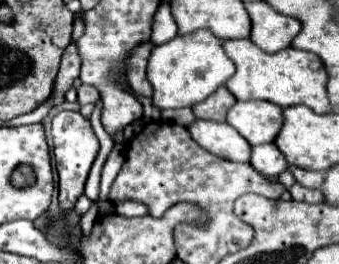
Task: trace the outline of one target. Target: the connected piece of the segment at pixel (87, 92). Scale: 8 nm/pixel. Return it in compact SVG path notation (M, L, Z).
M81 85L77 89L79 95L79 105L87 105L87 103L97 103L99 101L99 91L93 85Z

